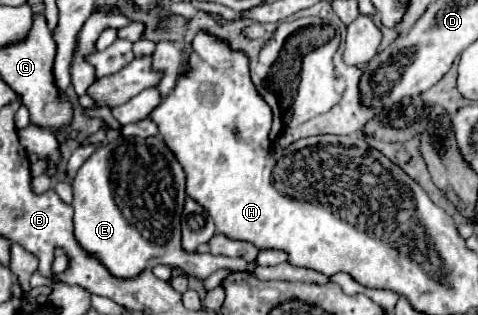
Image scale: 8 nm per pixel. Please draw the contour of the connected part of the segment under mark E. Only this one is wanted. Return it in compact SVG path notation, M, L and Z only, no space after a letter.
M160 135L140 139L140 137L118 137L100 147L76 173L72 181L74 189L74 237L78 245L94 259L98 259L114 277L134 279L142 271L152 269L154 265L180 267L192 277L206 279L218 269L228 271L254 271L256 263L242 257L224 257L224 255L200 255L186 253L180 245L180 211L184 209L186 191L184 191L184 171L176 161L174 153L166 147Z

